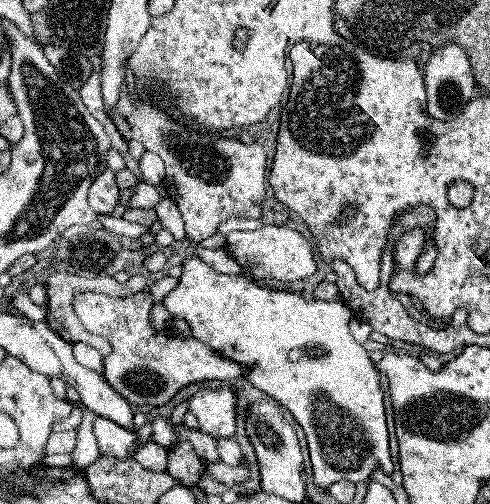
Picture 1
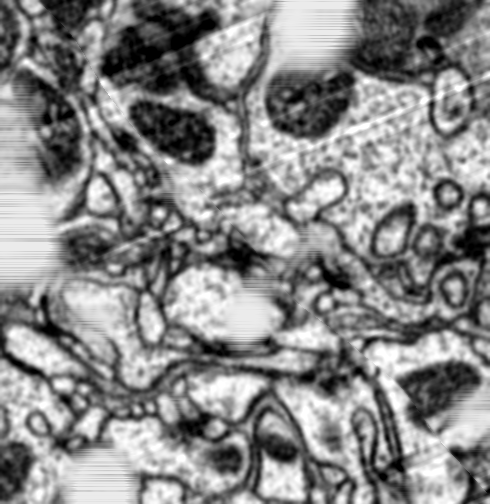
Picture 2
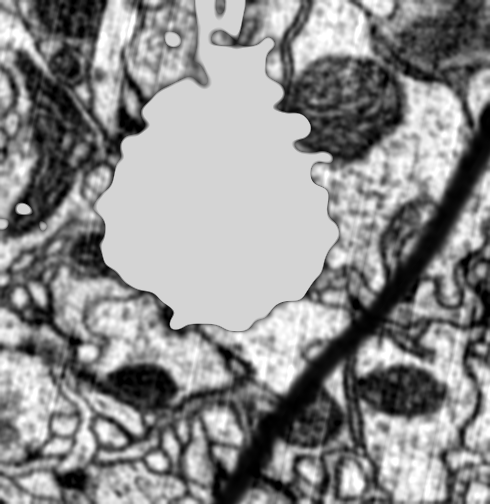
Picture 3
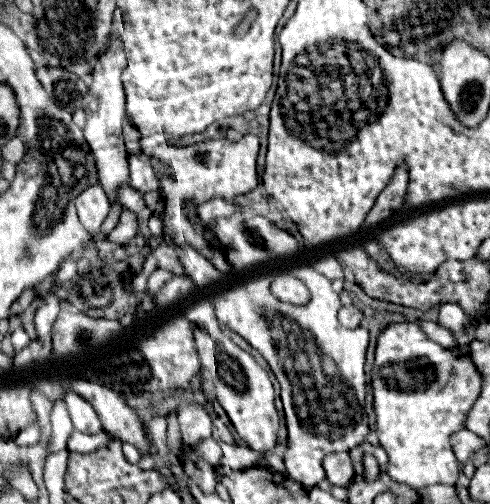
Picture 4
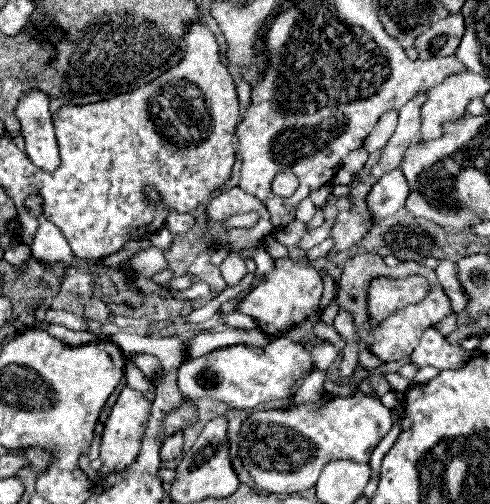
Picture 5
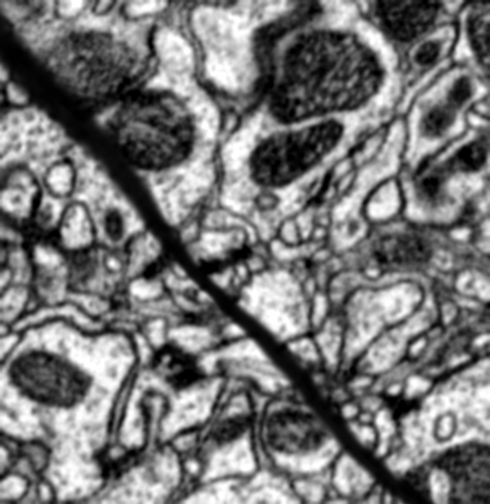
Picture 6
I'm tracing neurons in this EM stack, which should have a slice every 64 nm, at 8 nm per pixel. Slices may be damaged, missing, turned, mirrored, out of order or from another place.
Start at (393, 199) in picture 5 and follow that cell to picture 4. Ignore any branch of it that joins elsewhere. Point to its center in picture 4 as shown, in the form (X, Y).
(92, 206)

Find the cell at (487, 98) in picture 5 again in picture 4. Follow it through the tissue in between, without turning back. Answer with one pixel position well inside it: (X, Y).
(14, 151)

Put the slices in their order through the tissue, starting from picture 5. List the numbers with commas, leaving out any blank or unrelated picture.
5, 6, 2, 1, 3, 4

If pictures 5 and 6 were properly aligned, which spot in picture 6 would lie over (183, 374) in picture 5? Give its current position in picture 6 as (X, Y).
(196, 361)

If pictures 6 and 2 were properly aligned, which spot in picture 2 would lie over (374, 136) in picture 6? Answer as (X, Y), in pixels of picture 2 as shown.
(114, 136)

